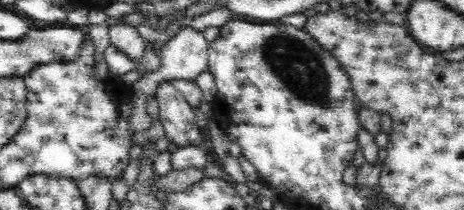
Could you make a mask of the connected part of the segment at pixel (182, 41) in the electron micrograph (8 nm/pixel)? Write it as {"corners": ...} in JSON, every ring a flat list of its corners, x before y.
{"corners":[[182,26,178,28,178,30,174,32,174,36,160,46,159,57,161,58,161,64,158,70,144,75,139,82,131,86,130,102,133,106,132,112,130,112,130,115,132,115,132,118,130,118,130,125,132,125,132,131,134,131,134,133,147,130,150,126,151,118,144,108,146,96,155,93,156,86,158,86,161,81,170,81,173,78,193,81,201,72,206,71,209,55,208,48,209,43,203,36,203,32,199,32,199,30,192,26]]}

